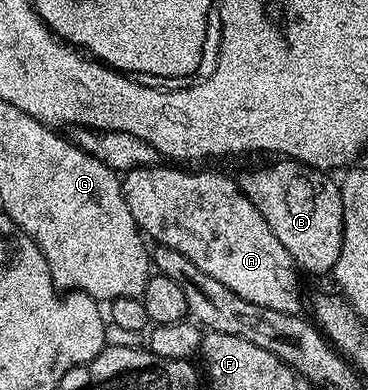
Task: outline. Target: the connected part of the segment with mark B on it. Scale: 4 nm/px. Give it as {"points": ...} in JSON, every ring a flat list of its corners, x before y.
{"points":[[283,157,278,161,280,163,271,163,260,171,247,171,238,176,240,189,257,205,265,221,269,221,269,229,273,229,277,241,289,249,296,267,315,275,334,272,343,240,344,192,339,192,338,185,326,171,298,163,296,159]]}

